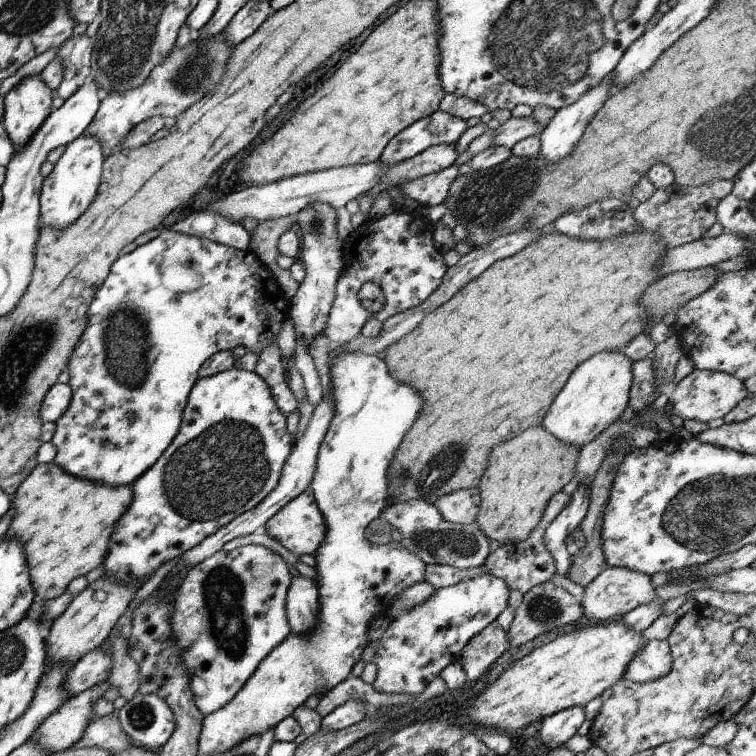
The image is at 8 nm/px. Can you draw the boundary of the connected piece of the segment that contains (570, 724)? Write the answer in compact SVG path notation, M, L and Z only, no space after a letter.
M581 706L558 711L541 720L536 739L549 748L557 747L576 735L584 720L586 720L586 716L584 716L584 708Z

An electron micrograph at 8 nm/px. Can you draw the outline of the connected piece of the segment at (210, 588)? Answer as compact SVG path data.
M246 545L231 551L220 550L189 569L174 598L170 628L176 648L182 650L182 664L190 673L190 692L204 716L226 706L256 672L262 660L291 633L287 620L286 597L292 582L287 563L262 545Z

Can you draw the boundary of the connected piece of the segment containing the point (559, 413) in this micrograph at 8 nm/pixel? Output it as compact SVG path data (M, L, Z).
M620 349L594 354L590 360L580 364L546 412L542 422L546 432L578 449L598 438L606 428L618 422L627 408L632 367L632 360Z

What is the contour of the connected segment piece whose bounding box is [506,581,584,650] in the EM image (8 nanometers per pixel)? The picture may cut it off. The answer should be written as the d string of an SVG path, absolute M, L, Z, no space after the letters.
M546 581L534 586L523 595L522 604L515 610L515 616L506 636L512 650L526 642L534 640L536 636L558 629L566 624L577 622L584 614L582 605L577 597L570 594L563 587L556 586L552 581Z

